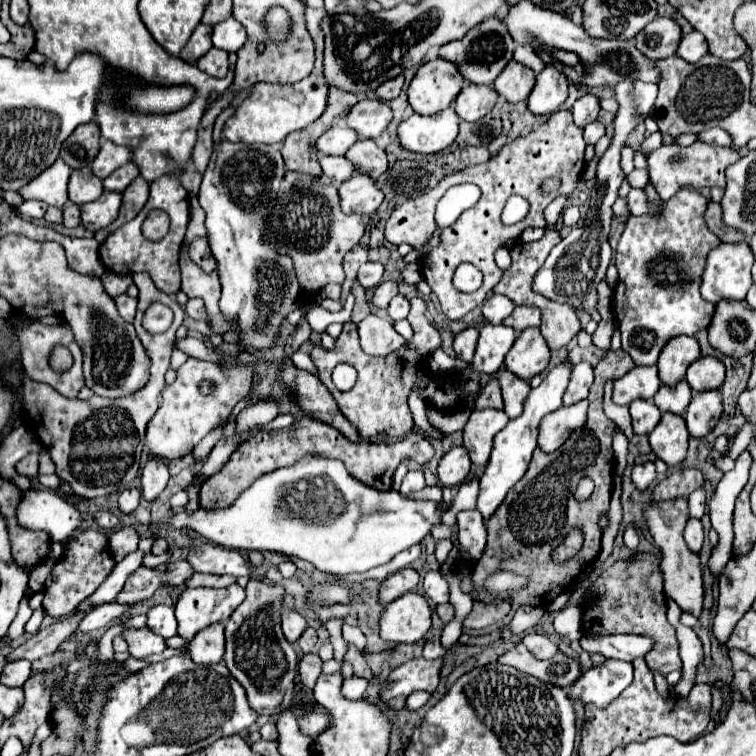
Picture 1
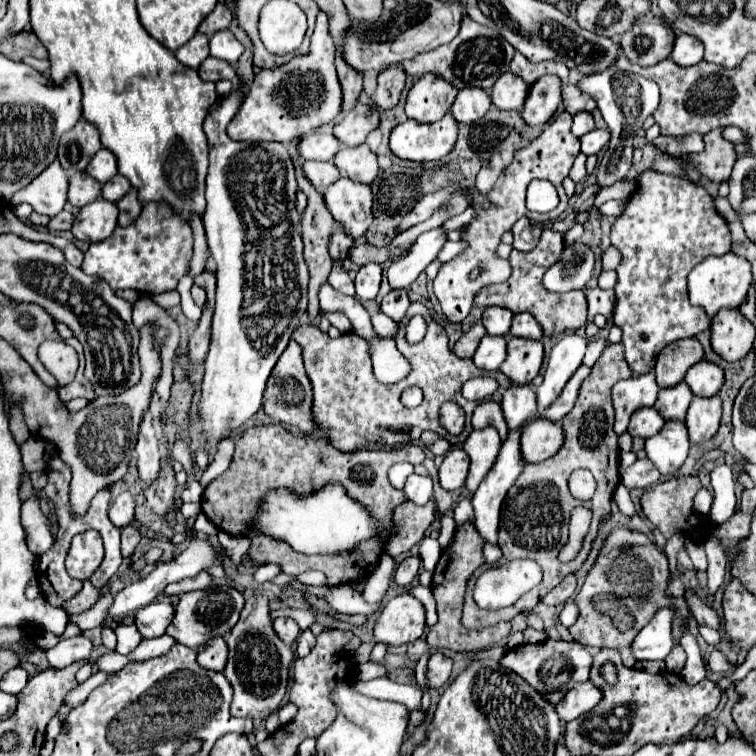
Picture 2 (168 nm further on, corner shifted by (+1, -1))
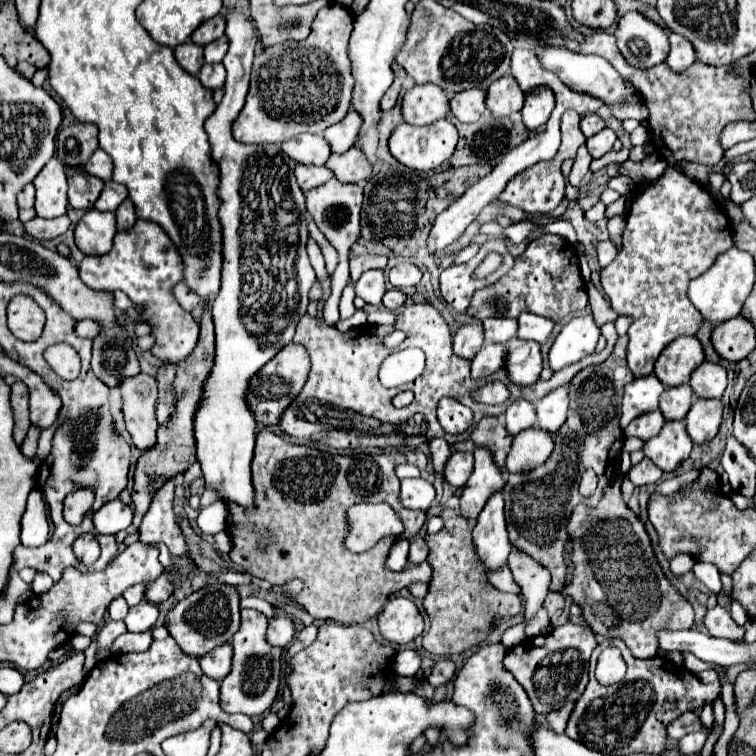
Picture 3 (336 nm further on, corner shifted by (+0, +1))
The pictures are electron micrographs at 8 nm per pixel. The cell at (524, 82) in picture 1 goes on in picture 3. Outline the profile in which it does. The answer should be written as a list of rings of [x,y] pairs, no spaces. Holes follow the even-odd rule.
[[[503,76],[495,80],[493,86],[489,86],[485,104],[495,118],[503,118],[513,112],[519,112],[523,108],[523,100],[525,100],[525,94],[521,92],[515,78]]]

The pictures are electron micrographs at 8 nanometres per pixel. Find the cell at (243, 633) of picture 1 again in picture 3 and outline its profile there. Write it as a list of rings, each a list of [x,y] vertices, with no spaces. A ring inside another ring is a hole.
[[[241,610],[241,626],[235,632],[233,644],[233,668],[225,680],[221,680],[221,706],[229,714],[265,714],[277,698],[281,682],[281,654],[283,648],[265,642],[267,618],[257,610]]]

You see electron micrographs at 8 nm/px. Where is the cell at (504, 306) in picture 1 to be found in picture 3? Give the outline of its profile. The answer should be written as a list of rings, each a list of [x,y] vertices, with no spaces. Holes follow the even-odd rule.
[[[487,318],[483,320],[485,328],[485,342],[505,344],[509,338],[517,334],[517,320],[515,318]]]

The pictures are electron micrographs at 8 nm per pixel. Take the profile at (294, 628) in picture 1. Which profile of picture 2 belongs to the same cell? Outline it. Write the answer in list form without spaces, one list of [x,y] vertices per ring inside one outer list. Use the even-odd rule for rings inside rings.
[[[276,618],[274,620],[274,632],[284,644],[294,644],[298,640],[300,628],[292,618]]]

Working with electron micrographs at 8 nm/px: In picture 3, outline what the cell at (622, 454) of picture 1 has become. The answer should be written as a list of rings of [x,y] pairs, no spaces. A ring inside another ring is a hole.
[[[653,376],[635,378],[625,386],[623,404],[621,404],[621,428],[625,428],[633,418],[657,410],[657,402],[665,386]]]

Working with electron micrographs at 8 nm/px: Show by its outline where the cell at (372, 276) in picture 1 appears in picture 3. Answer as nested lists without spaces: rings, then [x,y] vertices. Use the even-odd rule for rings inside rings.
[[[367,270],[355,284],[355,294],[361,296],[367,304],[381,304],[385,294],[385,280],[381,270]]]

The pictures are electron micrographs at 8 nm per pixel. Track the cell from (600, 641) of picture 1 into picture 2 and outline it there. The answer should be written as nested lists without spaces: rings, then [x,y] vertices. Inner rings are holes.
[[[666,606],[656,612],[646,628],[634,640],[634,658],[636,660],[664,660],[676,646],[672,638],[672,620],[674,606]]]

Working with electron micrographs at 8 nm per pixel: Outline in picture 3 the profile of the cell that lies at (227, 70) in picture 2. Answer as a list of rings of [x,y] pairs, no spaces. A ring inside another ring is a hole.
[[[205,64],[199,70],[199,80],[203,86],[215,90],[215,88],[223,88],[225,84],[225,66],[223,64]]]

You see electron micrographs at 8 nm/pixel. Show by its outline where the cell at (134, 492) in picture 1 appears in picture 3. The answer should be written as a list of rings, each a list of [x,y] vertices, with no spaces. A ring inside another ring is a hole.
[[[119,498],[103,504],[101,510],[97,510],[93,514],[95,528],[101,534],[117,534],[117,532],[129,528],[131,520],[133,520],[131,506],[129,504],[123,504]]]

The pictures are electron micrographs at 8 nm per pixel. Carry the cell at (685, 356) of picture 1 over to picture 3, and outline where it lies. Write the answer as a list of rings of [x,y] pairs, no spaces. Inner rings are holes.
[[[683,336],[671,342],[655,362],[655,376],[663,386],[687,384],[689,374],[703,362],[703,348],[695,336]]]

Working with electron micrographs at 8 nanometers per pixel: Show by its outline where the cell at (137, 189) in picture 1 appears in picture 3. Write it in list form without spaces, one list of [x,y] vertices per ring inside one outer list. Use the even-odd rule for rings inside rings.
[[[131,198],[121,202],[121,206],[115,210],[115,216],[117,216],[117,230],[129,230],[135,224],[137,216],[135,216],[135,206]]]

